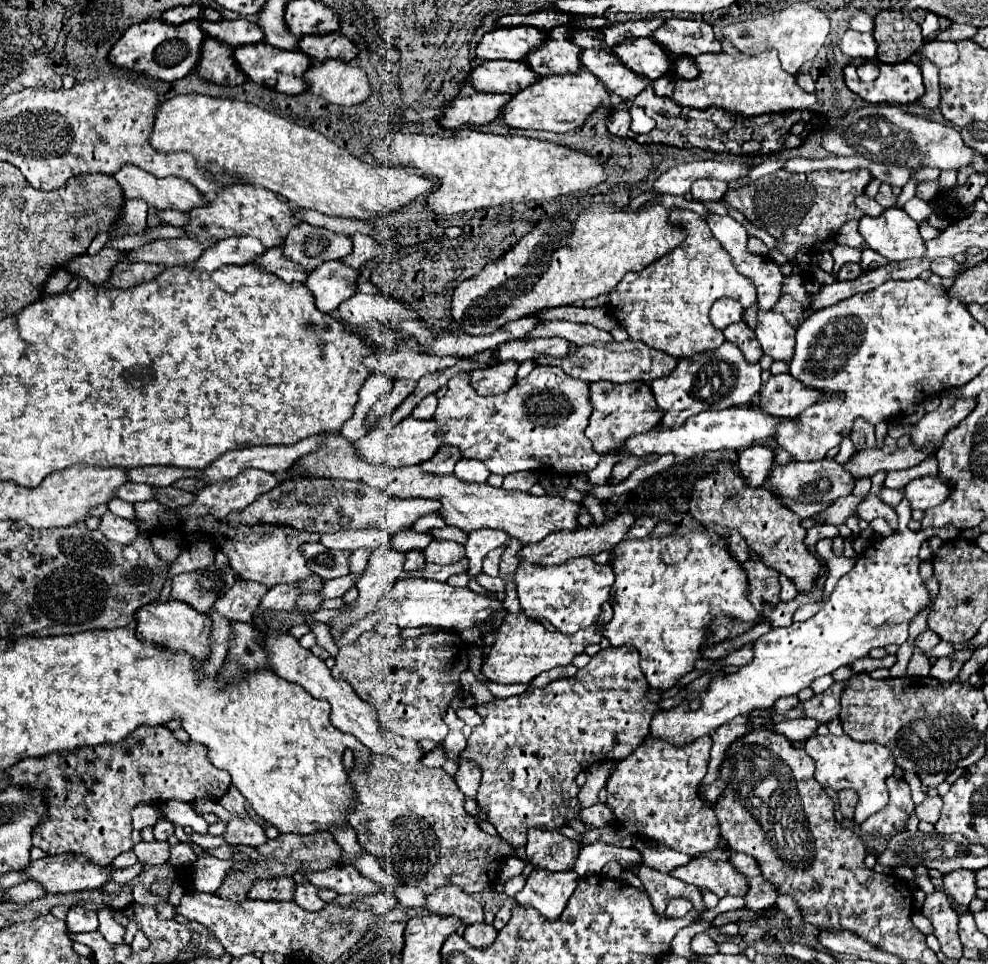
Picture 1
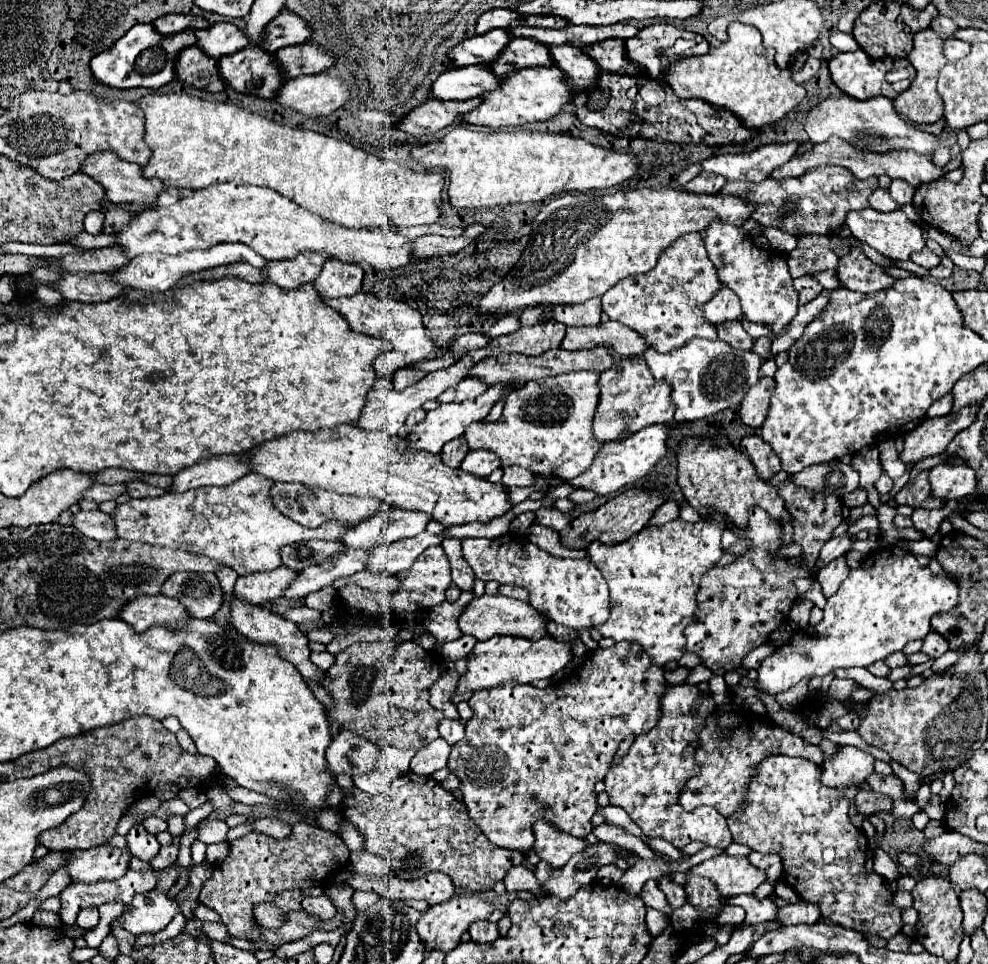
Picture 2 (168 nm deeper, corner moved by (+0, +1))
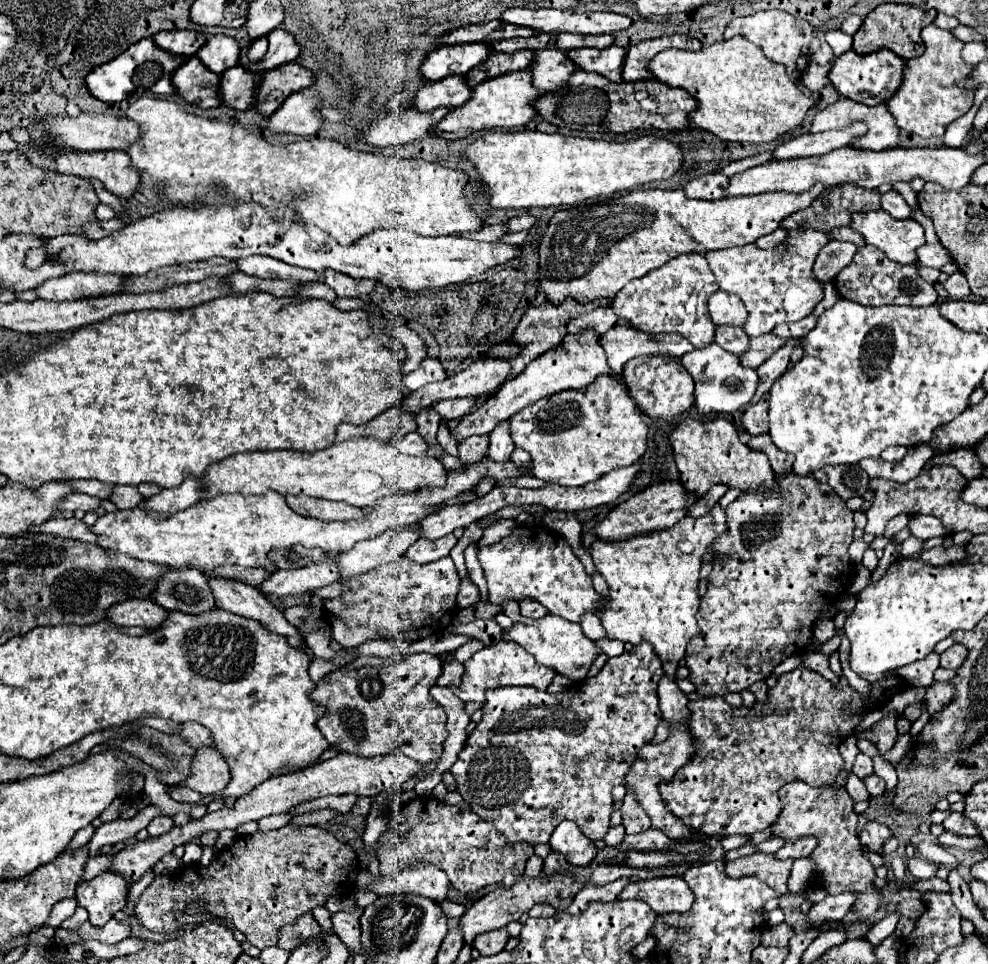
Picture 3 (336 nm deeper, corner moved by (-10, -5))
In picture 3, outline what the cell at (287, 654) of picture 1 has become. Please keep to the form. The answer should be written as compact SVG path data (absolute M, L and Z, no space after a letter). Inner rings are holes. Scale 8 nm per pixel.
M210 578L210 588L216 598L216 608L260 622L268 632L276 632L288 638L292 648L306 648L306 642L298 628L292 626L284 618L284 614L260 594L256 586L224 578Z

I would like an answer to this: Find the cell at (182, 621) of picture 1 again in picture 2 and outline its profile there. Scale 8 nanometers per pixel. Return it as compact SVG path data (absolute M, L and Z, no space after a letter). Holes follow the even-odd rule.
M158 594L134 598L128 606L122 606L118 616L136 632L146 632L154 624L168 624L172 630L180 630L188 618L188 612L174 598Z

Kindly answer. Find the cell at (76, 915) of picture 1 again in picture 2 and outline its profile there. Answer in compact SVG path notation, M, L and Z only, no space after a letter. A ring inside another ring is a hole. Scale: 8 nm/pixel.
M86 908L78 914L76 924L80 928L94 928L98 924L98 908Z

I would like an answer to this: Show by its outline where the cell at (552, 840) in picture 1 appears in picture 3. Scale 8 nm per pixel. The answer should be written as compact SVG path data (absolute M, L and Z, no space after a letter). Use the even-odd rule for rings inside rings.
M564 820L554 828L548 844L554 852L560 852L572 866L588 866L598 852L594 842L584 838L578 824L572 824L570 820Z

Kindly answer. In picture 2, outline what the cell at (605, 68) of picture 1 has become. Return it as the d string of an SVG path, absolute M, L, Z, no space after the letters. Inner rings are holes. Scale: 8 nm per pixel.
M564 44L564 46L550 46L550 56L554 60L554 66L558 66L566 78L576 90L590 88L598 80L598 64L584 54L580 48Z

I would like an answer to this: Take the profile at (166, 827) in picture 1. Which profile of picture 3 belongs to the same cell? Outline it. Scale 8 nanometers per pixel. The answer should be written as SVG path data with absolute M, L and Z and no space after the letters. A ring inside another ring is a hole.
M158 816L158 818L154 818L150 824L148 824L148 834L150 836L162 836L162 834L168 834L170 830L172 830L172 826L174 826L174 822L172 822L172 818L168 818L168 816Z

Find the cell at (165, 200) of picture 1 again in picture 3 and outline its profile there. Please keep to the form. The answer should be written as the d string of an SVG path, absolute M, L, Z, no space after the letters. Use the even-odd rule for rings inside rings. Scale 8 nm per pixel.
M120 150L104 152L70 152L60 154L58 172L74 174L88 180L100 180L104 188L122 200L130 200L140 186L140 172L132 166L130 156Z

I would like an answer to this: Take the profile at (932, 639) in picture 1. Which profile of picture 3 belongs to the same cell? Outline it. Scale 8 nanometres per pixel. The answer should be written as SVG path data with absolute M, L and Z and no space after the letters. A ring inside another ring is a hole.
M954 644L954 646L950 646L946 652L942 652L942 654L940 654L940 666L942 666L942 668L956 670L956 668L960 668L960 664L964 662L966 654L968 654L968 652L966 652L966 648L964 648L964 646Z

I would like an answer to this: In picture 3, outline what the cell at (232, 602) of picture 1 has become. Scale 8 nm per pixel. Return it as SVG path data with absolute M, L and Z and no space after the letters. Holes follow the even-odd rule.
M336 554L332 560L324 560L324 564L306 566L300 570L276 570L260 584L260 592L264 596L300 596L306 592L314 592L338 580L336 572Z

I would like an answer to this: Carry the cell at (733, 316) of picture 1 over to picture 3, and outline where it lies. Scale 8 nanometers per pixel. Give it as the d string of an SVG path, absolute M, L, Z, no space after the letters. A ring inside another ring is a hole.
M714 292L708 300L710 318L716 326L744 326L748 314L744 308L744 302L730 292Z

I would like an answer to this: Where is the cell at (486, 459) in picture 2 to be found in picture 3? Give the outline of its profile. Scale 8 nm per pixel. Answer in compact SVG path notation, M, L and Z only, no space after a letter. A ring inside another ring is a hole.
M508 422L498 424L494 432L490 434L490 448L488 448L488 458L494 462L508 462L510 454L514 452L514 444L510 438L510 426Z

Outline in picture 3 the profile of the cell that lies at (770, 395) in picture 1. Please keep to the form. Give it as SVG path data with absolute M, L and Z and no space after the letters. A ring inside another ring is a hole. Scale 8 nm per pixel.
M768 394L760 402L748 406L742 416L742 426L750 436L760 436L768 432Z

